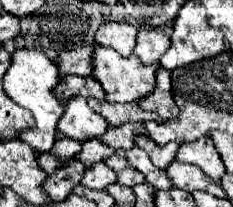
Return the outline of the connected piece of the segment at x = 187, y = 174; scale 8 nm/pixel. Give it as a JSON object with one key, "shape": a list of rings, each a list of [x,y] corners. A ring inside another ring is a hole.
{"shape":[[[173,161],[169,167],[167,167],[167,175],[173,179],[175,187],[183,189],[183,191],[207,191],[207,187],[213,183],[199,167],[195,165],[187,165],[187,163],[179,163],[179,161]]]}

